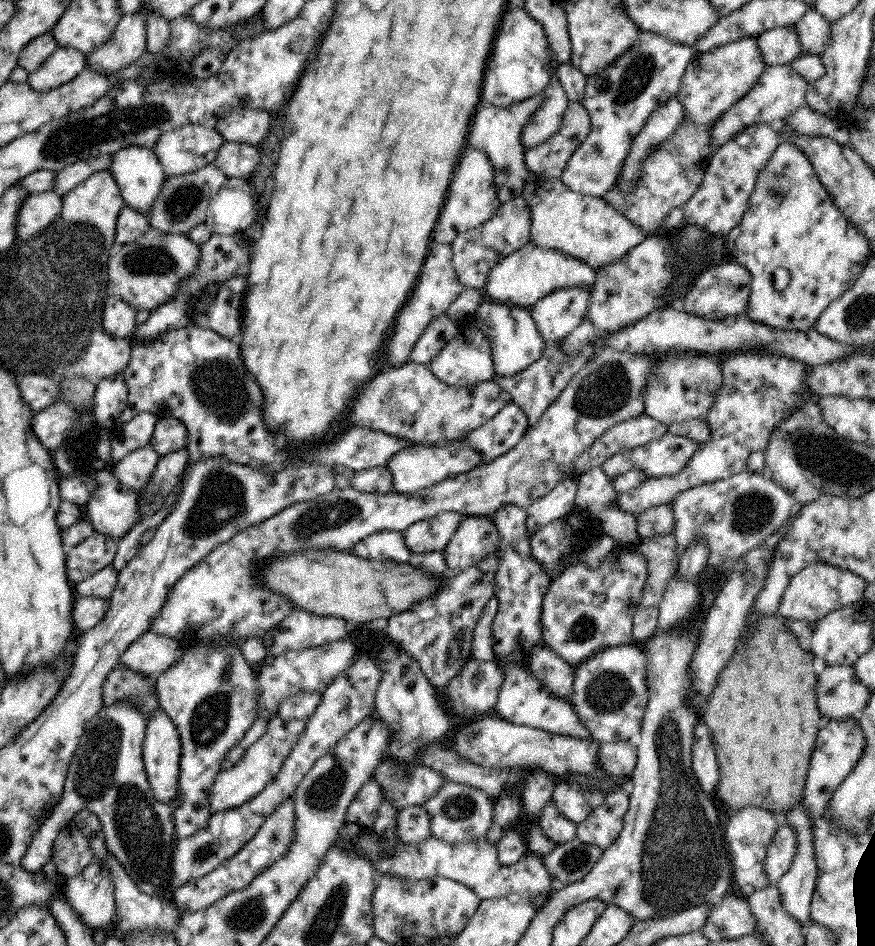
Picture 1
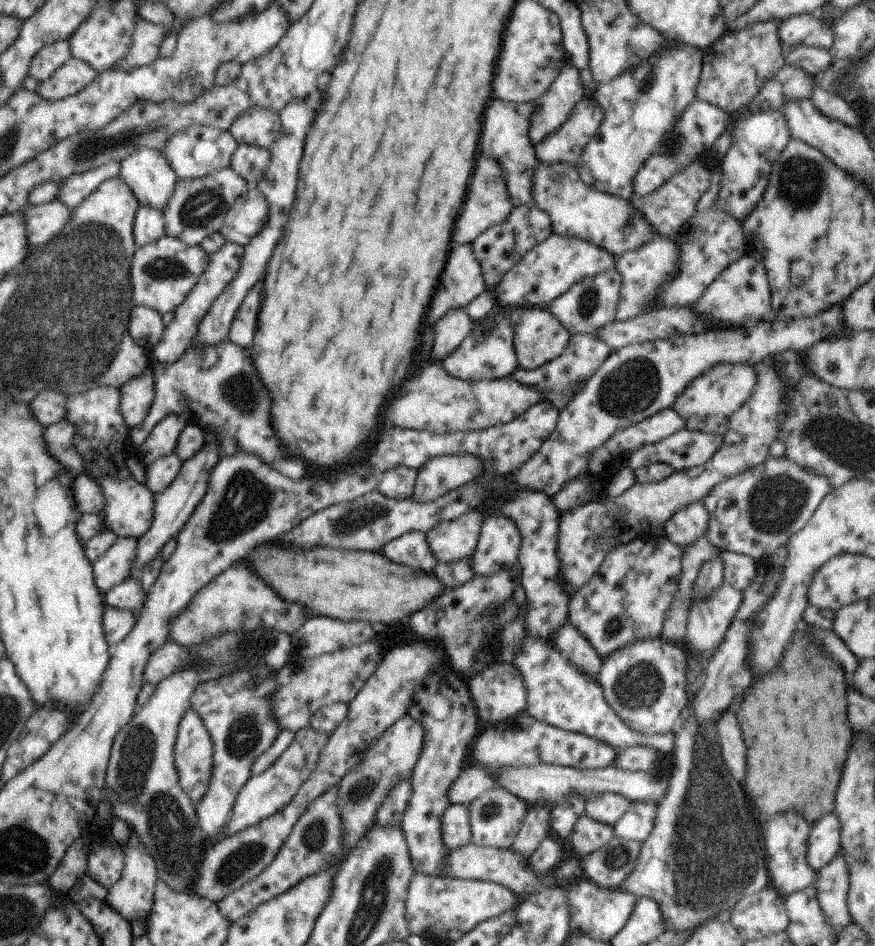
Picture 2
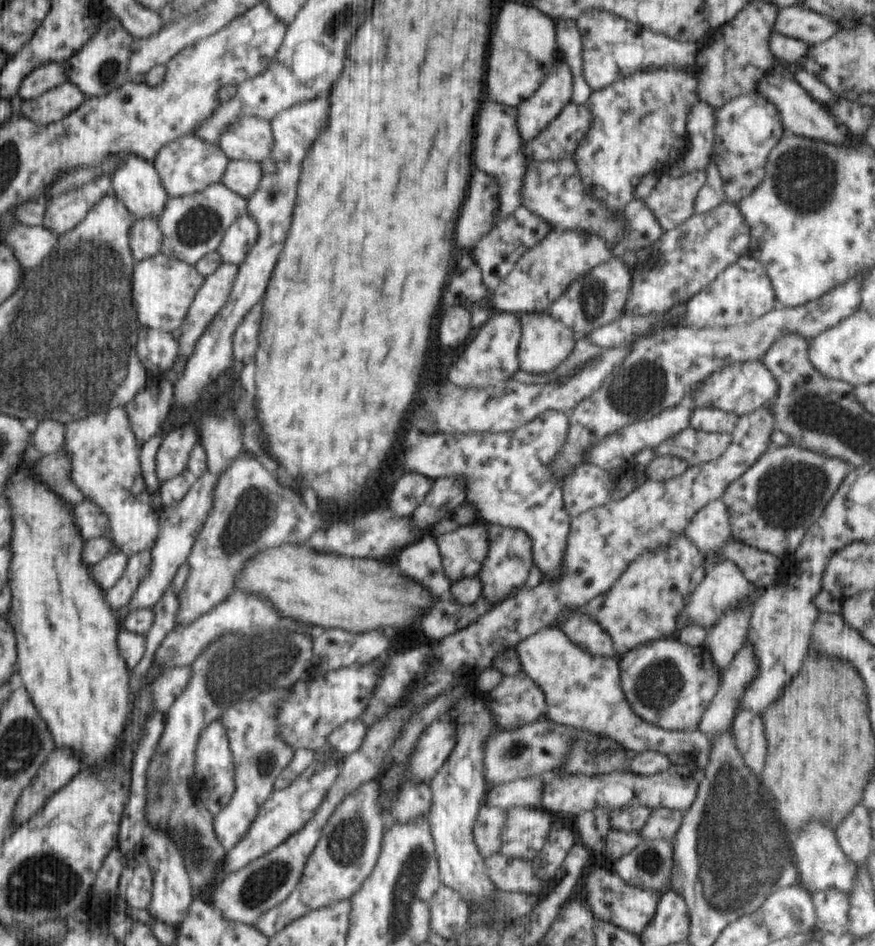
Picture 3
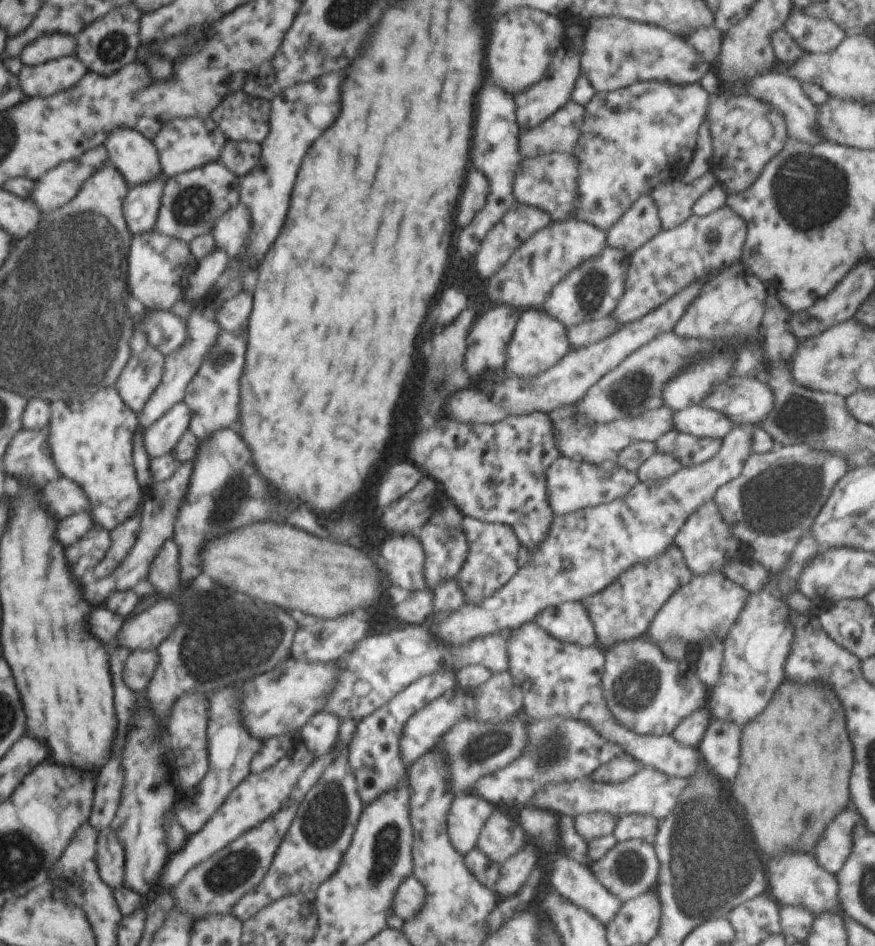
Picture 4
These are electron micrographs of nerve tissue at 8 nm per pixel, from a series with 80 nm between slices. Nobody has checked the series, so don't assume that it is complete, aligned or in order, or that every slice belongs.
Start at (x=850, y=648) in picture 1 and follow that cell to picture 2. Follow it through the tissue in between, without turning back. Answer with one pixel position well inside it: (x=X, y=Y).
(x=867, y=627)

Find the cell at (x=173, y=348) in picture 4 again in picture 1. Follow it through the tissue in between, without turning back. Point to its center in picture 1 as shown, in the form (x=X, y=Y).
(x=119, y=317)

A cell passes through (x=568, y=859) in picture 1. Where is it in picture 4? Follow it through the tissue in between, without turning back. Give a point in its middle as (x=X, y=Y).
(x=630, y=870)

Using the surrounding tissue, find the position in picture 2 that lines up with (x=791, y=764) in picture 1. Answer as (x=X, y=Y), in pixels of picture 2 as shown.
(x=824, y=755)

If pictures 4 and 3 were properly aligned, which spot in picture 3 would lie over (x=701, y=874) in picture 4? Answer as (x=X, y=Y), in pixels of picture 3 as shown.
(x=730, y=871)

